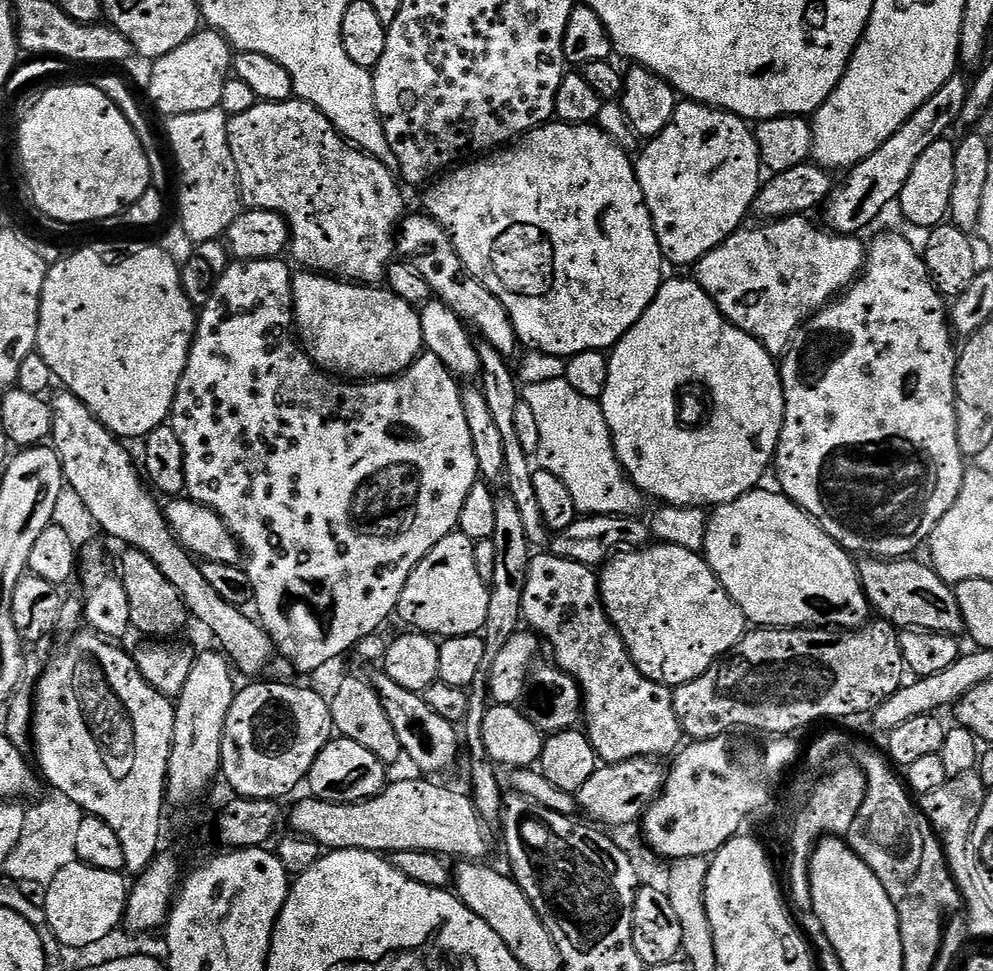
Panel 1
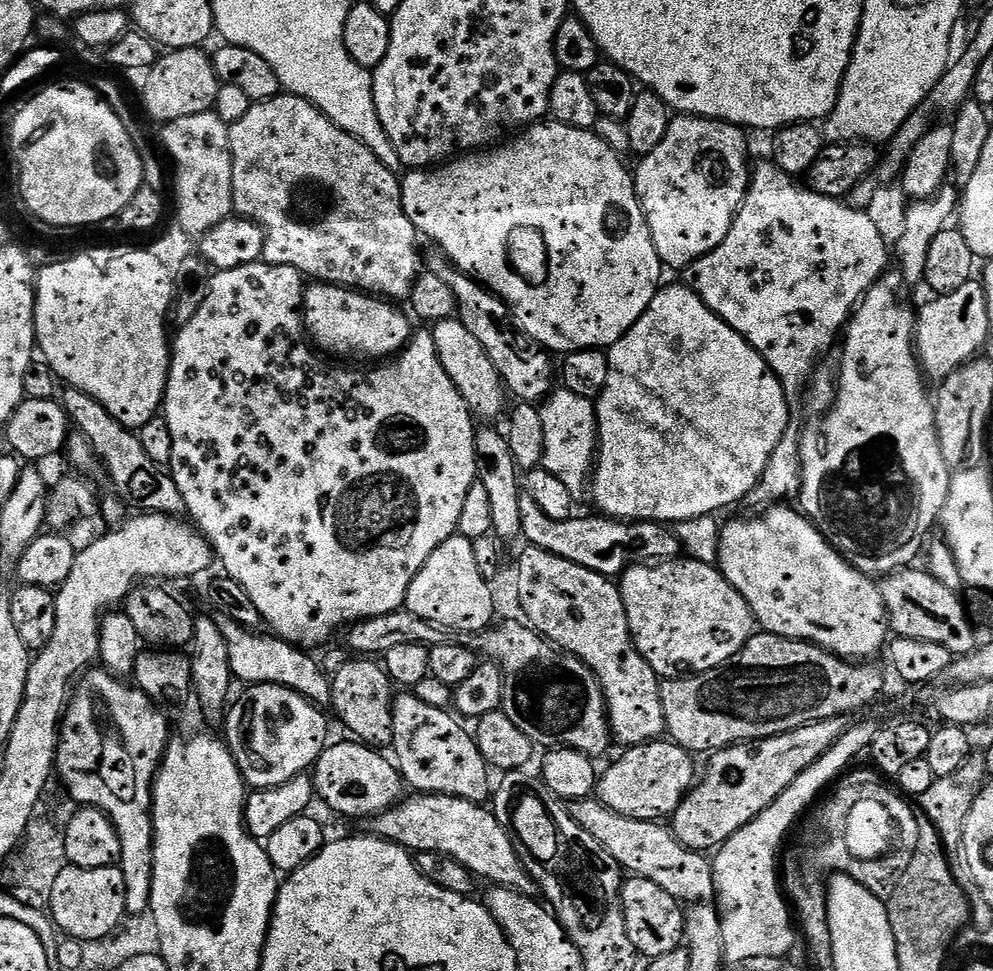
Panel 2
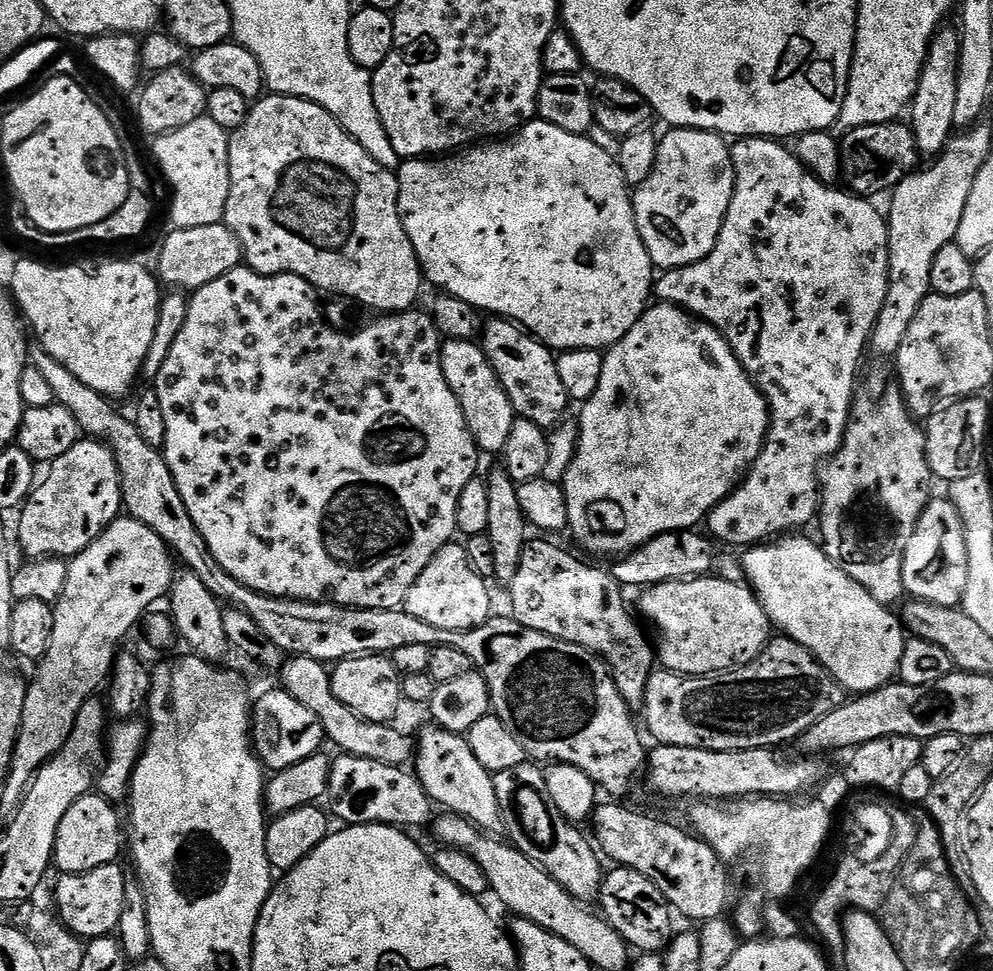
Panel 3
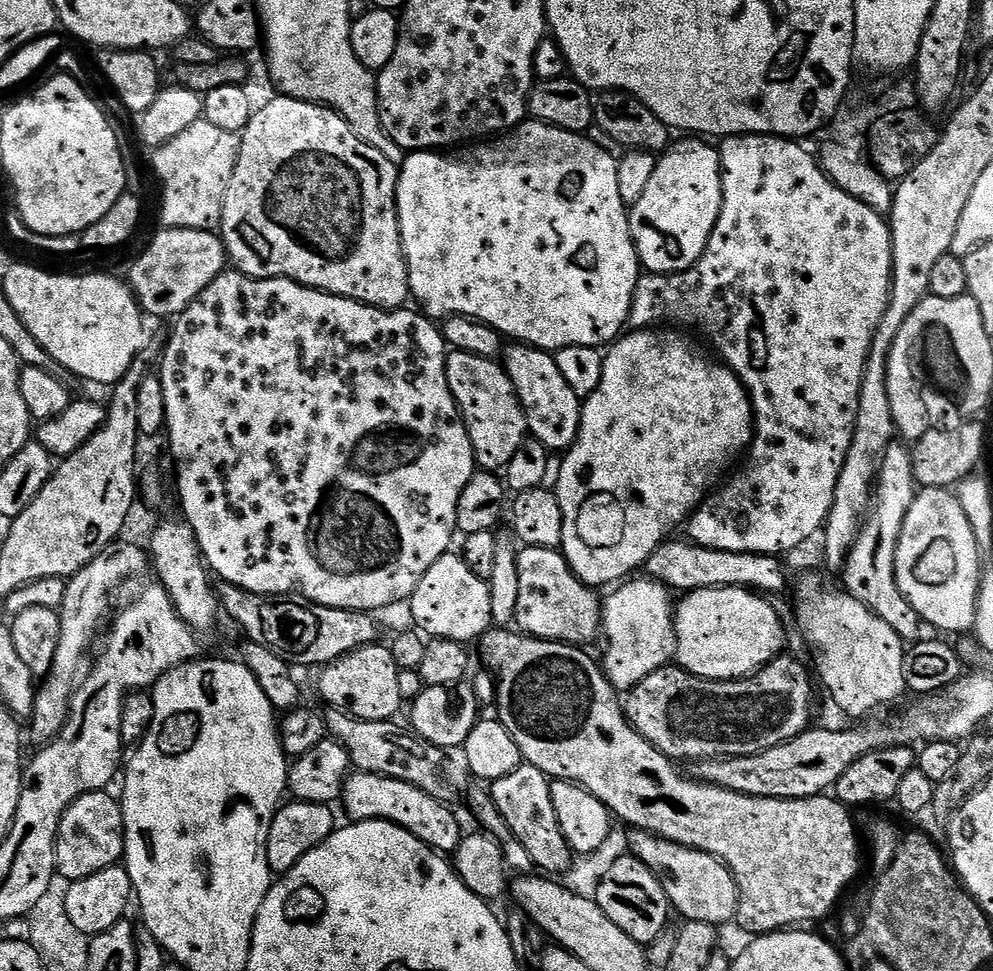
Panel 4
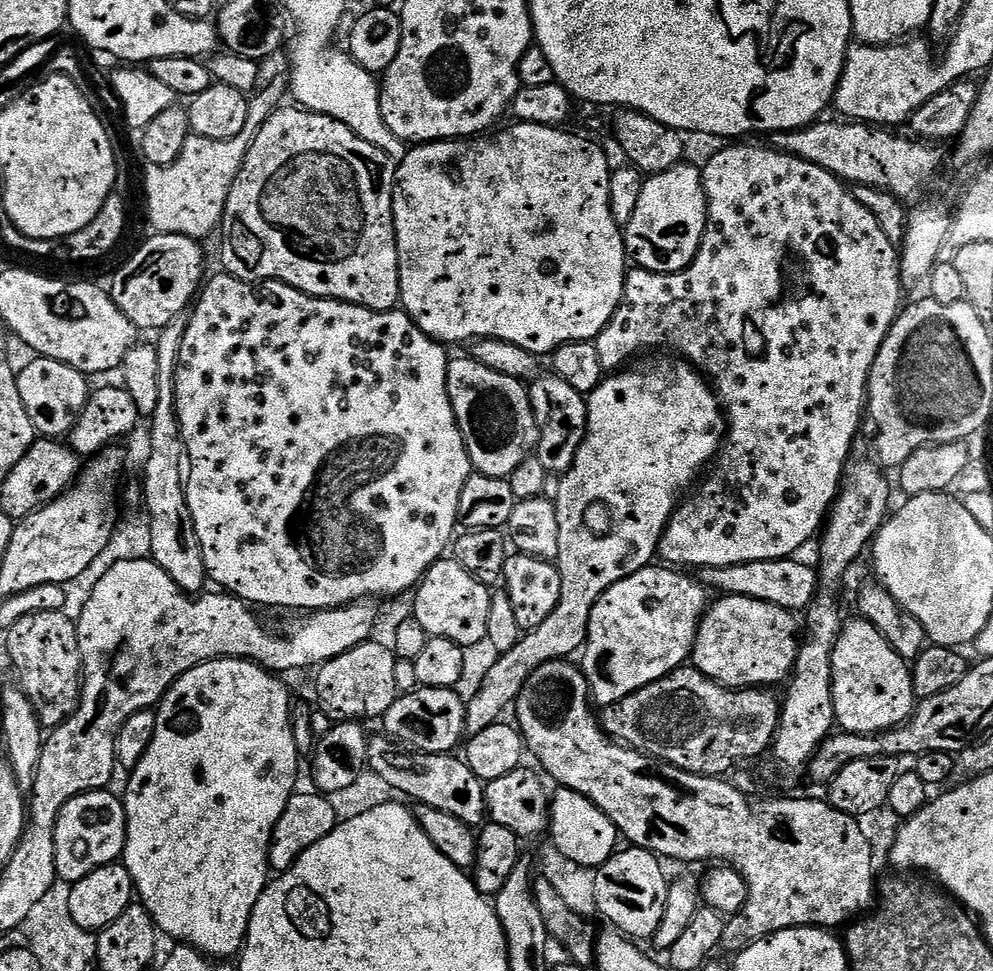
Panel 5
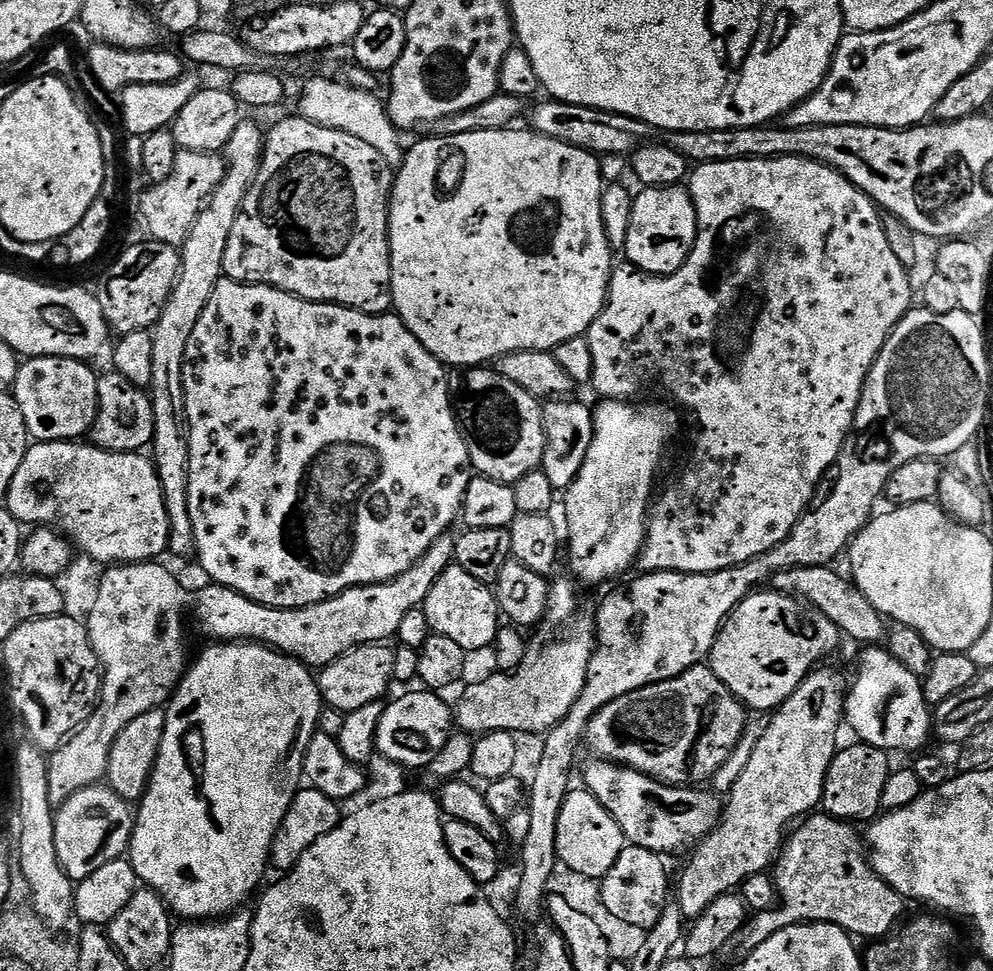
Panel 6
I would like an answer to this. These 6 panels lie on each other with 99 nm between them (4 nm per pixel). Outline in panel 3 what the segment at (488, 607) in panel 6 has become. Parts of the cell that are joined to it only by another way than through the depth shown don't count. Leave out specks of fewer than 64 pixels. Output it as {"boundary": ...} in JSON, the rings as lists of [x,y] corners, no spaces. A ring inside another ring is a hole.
{"boundary":[[[449,542],[418,574],[410,594],[402,605],[403,611],[438,626],[438,630],[470,630],[482,626],[493,615],[492,596],[488,593],[489,581],[478,575],[468,560],[468,550],[463,543]]]}

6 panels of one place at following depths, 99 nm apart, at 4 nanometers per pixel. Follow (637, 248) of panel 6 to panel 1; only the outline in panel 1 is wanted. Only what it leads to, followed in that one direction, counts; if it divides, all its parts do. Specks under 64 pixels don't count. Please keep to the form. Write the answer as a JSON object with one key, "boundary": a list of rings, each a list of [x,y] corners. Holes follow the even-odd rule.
{"boundary":[[[680,102],[666,130],[645,144],[648,145],[644,153],[642,148],[640,160],[638,156],[634,167],[664,259],[669,265],[695,266],[707,252],[714,250],[727,236],[737,231],[745,223],[744,215],[747,217],[751,213],[762,183],[756,133],[749,121],[740,116],[720,108],[711,108],[709,104]]]}

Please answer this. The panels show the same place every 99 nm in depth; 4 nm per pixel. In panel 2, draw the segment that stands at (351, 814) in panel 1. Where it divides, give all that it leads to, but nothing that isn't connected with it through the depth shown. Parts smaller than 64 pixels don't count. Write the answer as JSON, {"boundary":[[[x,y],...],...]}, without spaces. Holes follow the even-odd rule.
{"boundary":[[[412,794],[409,800],[408,797],[401,799],[393,808],[371,817],[370,832],[400,844],[413,854],[436,852],[452,856],[471,870],[473,877],[489,880],[489,885],[531,893],[534,888],[532,879],[514,850],[514,842],[510,842],[508,830],[498,822],[495,811],[488,809],[487,812],[484,807],[483,803],[453,796]]]}

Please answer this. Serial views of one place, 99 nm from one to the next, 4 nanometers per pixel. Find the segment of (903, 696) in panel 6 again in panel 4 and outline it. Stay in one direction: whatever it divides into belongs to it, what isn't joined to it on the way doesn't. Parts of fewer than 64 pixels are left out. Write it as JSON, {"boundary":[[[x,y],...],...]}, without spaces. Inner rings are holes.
{"boundary":[[[816,576],[802,577],[800,580],[800,585],[798,585],[796,588],[796,620],[798,623],[800,623],[800,632],[802,635],[804,635],[805,642],[808,643],[810,647],[812,647],[812,656],[814,659],[816,659],[816,672],[817,673],[815,672],[815,675],[818,677],[818,680],[819,680],[818,675],[820,675],[820,680],[822,683],[825,684],[826,687],[828,687],[828,692],[830,695],[832,695],[833,702],[836,703],[837,706],[840,707],[841,710],[844,711],[845,714],[848,716],[866,716],[862,718],[868,718],[868,717],[871,717],[871,716],[868,716],[871,714],[871,712],[876,712],[879,710],[879,708],[884,708],[887,706],[887,704],[894,703],[895,700],[898,699],[900,695],[902,694],[905,695],[906,689],[904,686],[904,654],[906,651],[906,644],[905,644],[905,641],[900,639],[900,636],[898,634],[894,634],[894,630],[890,630],[890,626],[886,626],[886,622],[882,622],[882,618],[878,618],[878,614],[874,614],[873,612],[871,612],[871,610],[866,605],[864,605],[862,602],[858,600],[858,598],[849,594],[849,592],[845,592],[841,590],[839,587],[836,587],[836,588],[824,588],[823,582],[820,581],[819,578]]]}

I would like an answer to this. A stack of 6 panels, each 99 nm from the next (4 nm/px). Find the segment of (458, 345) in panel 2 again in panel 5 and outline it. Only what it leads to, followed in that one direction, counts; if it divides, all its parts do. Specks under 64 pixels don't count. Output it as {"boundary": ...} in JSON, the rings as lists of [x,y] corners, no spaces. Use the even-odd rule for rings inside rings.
{"boundary":[[[464,354],[457,360],[456,357],[449,359],[448,393],[475,471],[507,478],[535,453],[540,431],[525,381],[498,374],[498,370],[490,370],[490,366],[482,366],[482,362]]]}

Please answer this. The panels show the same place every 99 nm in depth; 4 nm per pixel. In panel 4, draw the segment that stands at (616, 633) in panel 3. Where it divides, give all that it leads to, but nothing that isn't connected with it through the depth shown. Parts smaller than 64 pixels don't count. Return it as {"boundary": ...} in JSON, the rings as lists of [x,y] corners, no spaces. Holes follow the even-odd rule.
{"boundary":[[[521,547],[516,554],[518,562],[518,610],[515,627],[523,635],[536,636],[540,640],[560,640],[564,644],[588,646],[602,632],[602,600],[595,587],[584,584],[572,573],[563,551],[554,548]]]}

